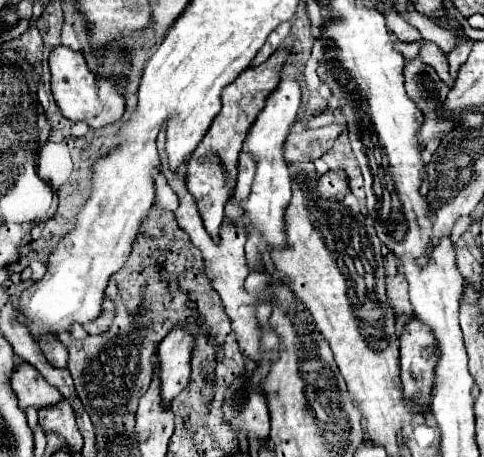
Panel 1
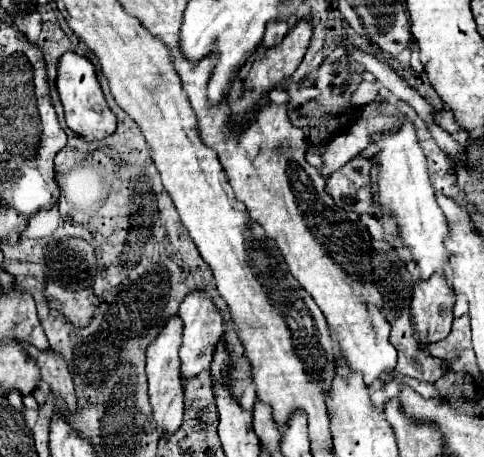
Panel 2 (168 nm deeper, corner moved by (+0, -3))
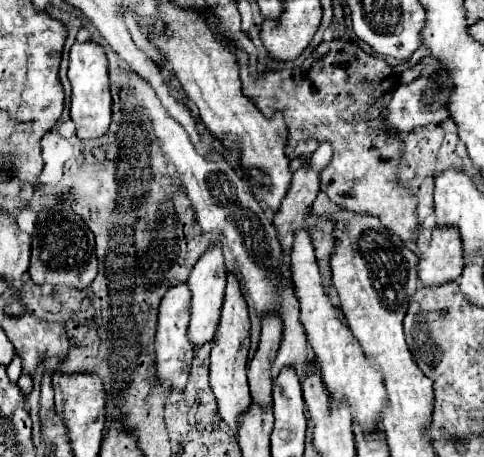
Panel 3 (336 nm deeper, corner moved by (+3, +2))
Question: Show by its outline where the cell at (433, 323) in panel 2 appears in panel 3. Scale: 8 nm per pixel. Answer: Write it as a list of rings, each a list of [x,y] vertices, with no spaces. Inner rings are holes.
[[[436,227],[432,231],[430,243],[420,245],[420,263],[418,263],[418,277],[422,285],[440,285],[458,279],[464,269],[464,249],[460,247],[460,235],[452,231],[452,227]]]

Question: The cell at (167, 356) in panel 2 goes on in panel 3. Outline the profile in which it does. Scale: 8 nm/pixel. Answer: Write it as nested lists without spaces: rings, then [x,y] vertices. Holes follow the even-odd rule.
[[[180,283],[180,285],[168,289],[162,303],[160,303],[158,333],[156,333],[156,371],[158,371],[160,383],[168,389],[184,389],[186,387],[190,365],[196,355],[192,343],[188,343],[190,299],[192,299],[192,293],[188,291],[188,285]]]

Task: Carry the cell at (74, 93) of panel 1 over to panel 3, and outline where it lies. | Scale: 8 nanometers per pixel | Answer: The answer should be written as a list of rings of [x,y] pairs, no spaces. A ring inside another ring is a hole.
[[[94,41],[74,43],[70,51],[70,67],[68,79],[72,83],[72,101],[70,101],[70,119],[76,125],[78,139],[92,139],[100,137],[108,131],[112,119],[112,97],[110,97],[110,83],[108,83],[108,59],[104,49]]]

